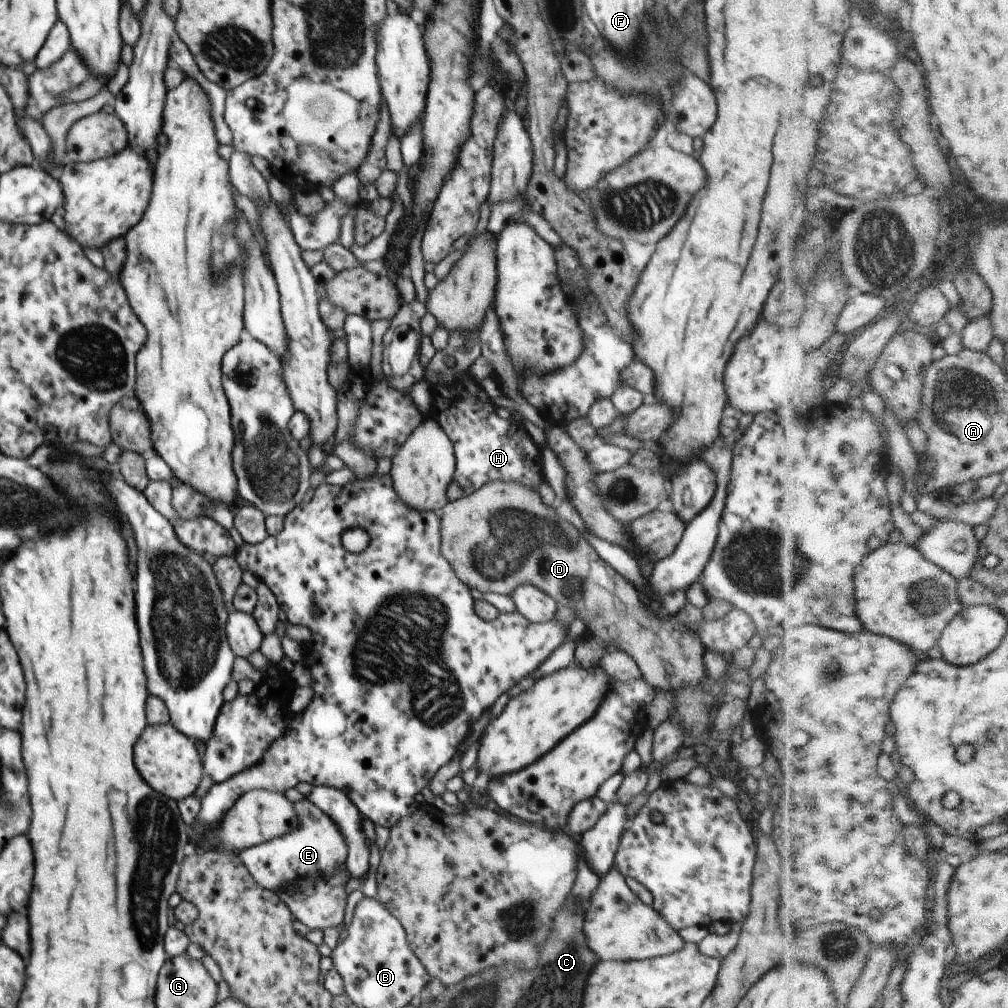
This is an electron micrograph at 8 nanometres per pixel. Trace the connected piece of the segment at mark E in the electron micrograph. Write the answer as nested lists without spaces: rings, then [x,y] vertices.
[[[306,799],[293,805],[298,817],[298,826],[295,826],[294,830],[238,854],[254,880],[263,889],[275,893],[300,879],[312,880],[318,879],[319,875],[334,875],[339,867],[345,868],[349,853],[344,835],[325,812]]]

